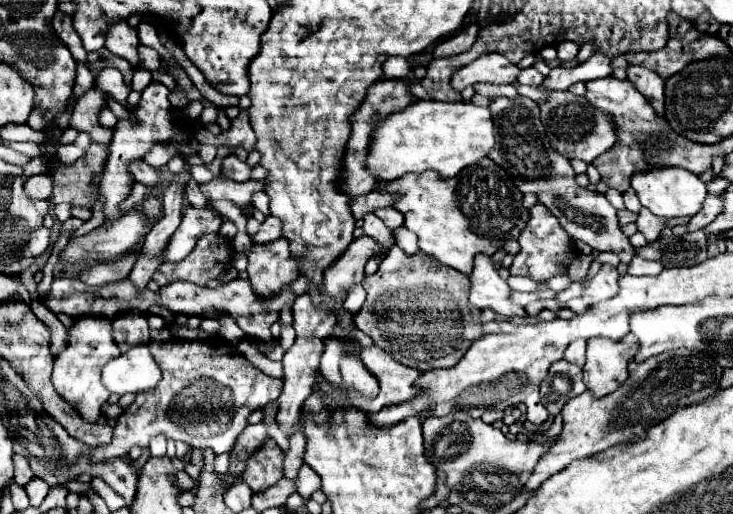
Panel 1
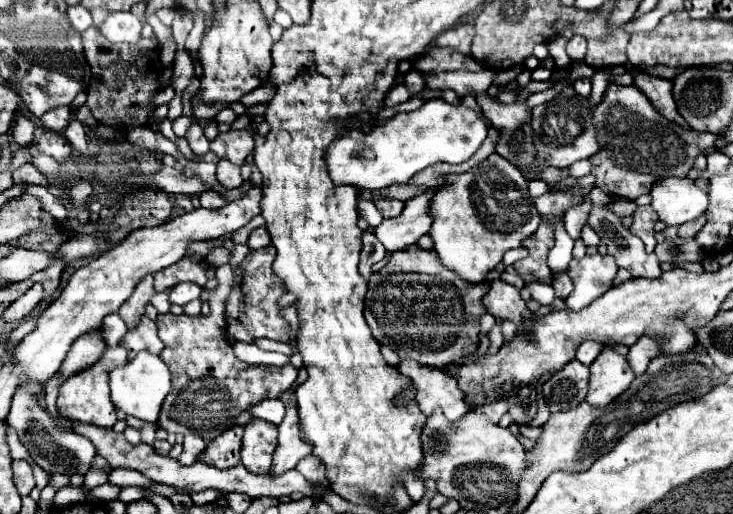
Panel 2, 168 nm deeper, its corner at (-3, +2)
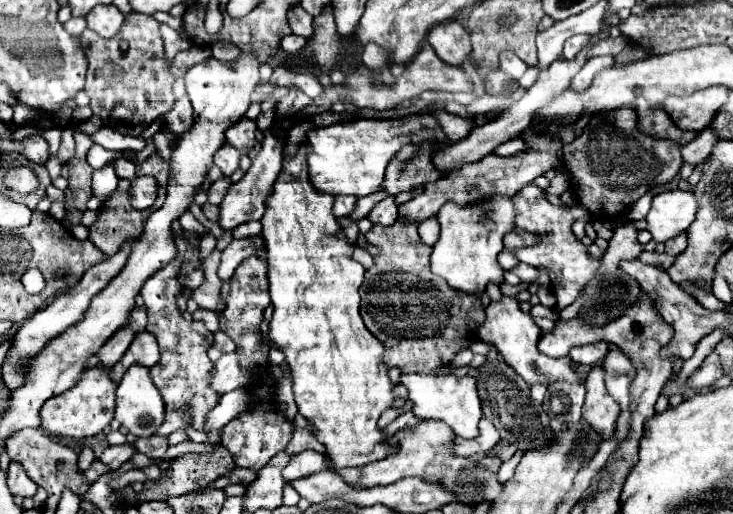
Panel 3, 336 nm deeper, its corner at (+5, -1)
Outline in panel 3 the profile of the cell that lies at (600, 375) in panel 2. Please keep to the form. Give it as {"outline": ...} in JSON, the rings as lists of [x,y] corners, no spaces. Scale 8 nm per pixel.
{"outline":[[[594,366],[588,372],[588,378],[584,382],[586,386],[586,400],[582,406],[582,418],[594,428],[600,430],[600,434],[604,434],[604,438],[612,436],[616,418],[618,418],[618,402],[606,392],[606,384],[604,384],[604,368],[602,366]]]}

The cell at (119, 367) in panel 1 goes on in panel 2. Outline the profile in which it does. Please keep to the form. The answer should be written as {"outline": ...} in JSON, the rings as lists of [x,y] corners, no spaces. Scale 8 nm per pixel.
{"outline":[[[140,351],[124,367],[118,367],[110,373],[110,391],[112,391],[112,403],[116,405],[116,409],[120,409],[126,415],[132,415],[136,419],[156,423],[162,401],[170,391],[170,371],[158,355]]]}

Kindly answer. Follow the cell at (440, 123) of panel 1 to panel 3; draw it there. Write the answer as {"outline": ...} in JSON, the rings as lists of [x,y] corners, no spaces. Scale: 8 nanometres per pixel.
{"outline":[[[410,114],[404,118],[388,119],[356,117],[352,122],[315,127],[316,132],[308,132],[306,140],[312,148],[308,154],[308,172],[316,190],[324,190],[332,196],[368,196],[382,184],[384,166],[390,160],[390,148],[392,152],[398,152],[406,144],[422,148],[428,142],[432,154],[436,154],[448,146],[448,138],[434,114]]]}

